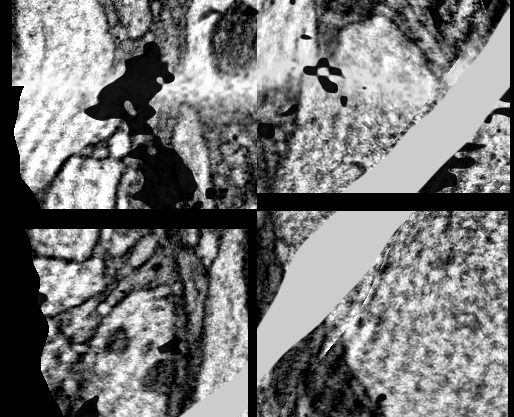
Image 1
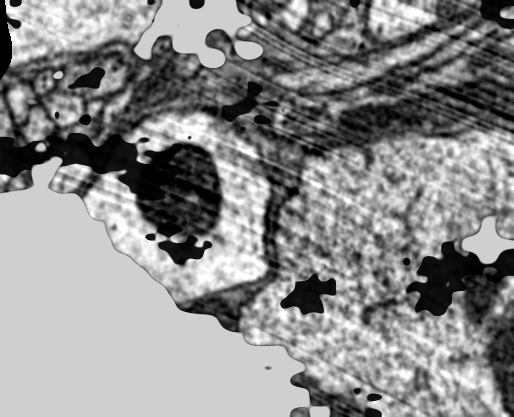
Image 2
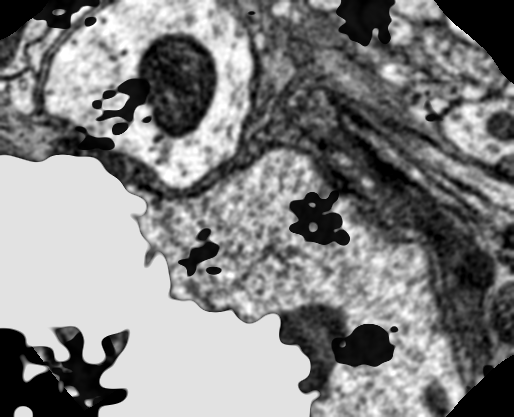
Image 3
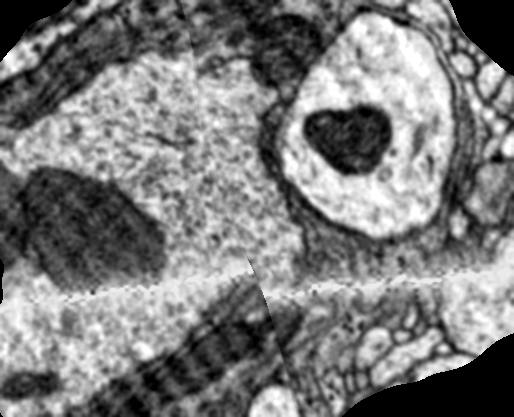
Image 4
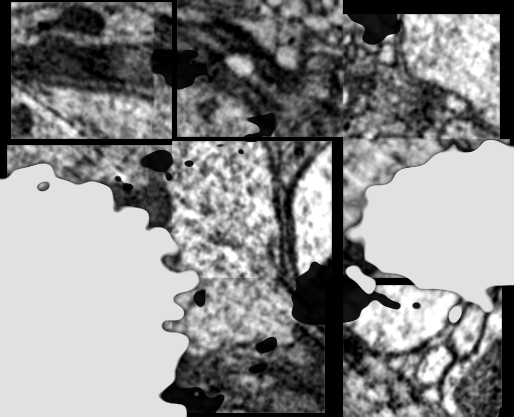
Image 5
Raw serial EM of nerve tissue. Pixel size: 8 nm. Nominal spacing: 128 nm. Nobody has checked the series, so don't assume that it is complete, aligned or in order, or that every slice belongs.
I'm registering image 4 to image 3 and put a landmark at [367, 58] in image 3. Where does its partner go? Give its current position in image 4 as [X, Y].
[352, 345]

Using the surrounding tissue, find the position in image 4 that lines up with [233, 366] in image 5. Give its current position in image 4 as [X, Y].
[171, 34]

